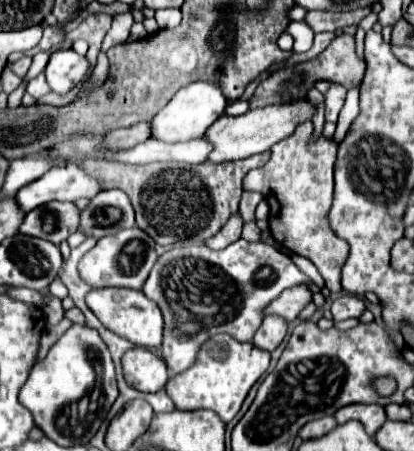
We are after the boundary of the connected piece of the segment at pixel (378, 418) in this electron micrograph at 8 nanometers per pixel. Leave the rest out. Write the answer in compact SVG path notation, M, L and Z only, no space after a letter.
M346 405L338 409L334 417L338 423L346 423L352 419L360 421L368 435L374 435L386 421L386 413L382 405Z

